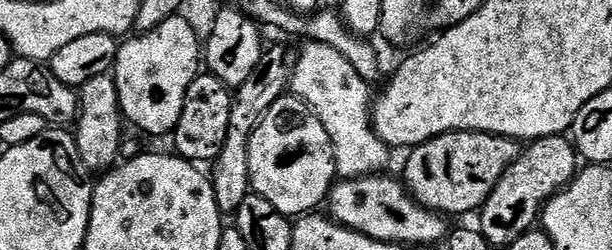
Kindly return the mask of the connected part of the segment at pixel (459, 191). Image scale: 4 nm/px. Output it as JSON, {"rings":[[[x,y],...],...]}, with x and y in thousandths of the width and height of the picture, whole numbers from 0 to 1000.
{"rings":[[[743,520],[740,536],[721,536],[693,576],[675,588],[663,632],[663,712],[660,740],[672,784],[698,840],[711,856],[768,856],[786,844],[788,820],[804,784],[817,704],[846,632],[850,584],[842,556],[819,552],[814,536],[786,536],[776,520]]]}

